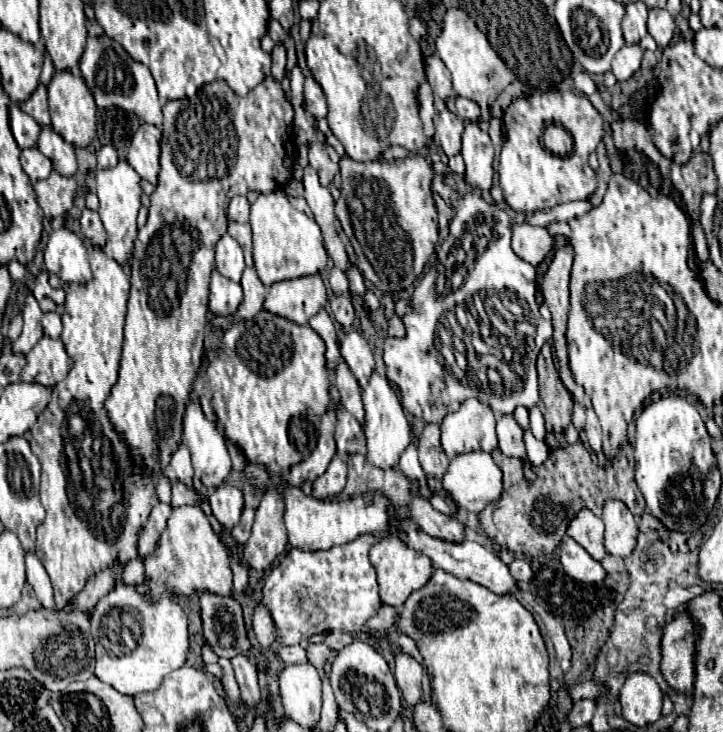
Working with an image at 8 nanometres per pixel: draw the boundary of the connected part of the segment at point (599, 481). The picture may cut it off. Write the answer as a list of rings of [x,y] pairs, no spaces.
[[[572,444],[560,450],[552,450],[548,462],[536,470],[536,482],[524,482],[522,466],[518,458],[508,458],[500,450],[492,452],[496,466],[502,470],[502,496],[490,502],[480,514],[480,526],[486,536],[524,556],[544,556],[556,550],[562,536],[566,534],[568,522],[582,510],[590,508],[596,516],[602,516],[604,502],[610,498],[622,500],[634,516],[640,516],[646,508],[644,496],[640,494],[634,480],[634,452],[632,446],[624,446],[620,454],[604,468],[592,462],[592,452],[582,444]]]

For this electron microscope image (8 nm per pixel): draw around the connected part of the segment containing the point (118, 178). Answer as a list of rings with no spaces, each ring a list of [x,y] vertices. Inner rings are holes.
[[[124,160],[118,162],[116,168],[112,170],[100,170],[96,174],[96,182],[98,182],[98,200],[100,200],[100,220],[104,224],[104,230],[108,234],[106,244],[102,246],[104,254],[108,258],[114,258],[120,266],[126,266],[132,258],[132,248],[134,248],[134,240],[136,240],[136,214],[140,204],[140,196],[142,196],[142,188],[140,188],[140,176],[132,170],[132,166]]]

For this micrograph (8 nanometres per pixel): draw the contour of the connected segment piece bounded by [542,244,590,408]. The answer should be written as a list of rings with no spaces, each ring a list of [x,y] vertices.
[[[566,244],[564,248],[558,248],[554,258],[552,258],[552,264],[548,268],[548,272],[544,274],[544,280],[542,280],[542,296],[544,296],[544,304],[550,308],[552,312],[552,326],[554,326],[554,334],[552,334],[552,346],[556,350],[556,356],[558,356],[558,372],[560,372],[560,380],[564,382],[564,386],[568,388],[568,392],[572,394],[572,398],[590,408],[590,398],[586,396],[584,388],[576,386],[574,378],[572,378],[572,372],[568,370],[568,354],[566,354],[566,320],[568,320],[568,308],[570,308],[570,302],[568,302],[568,282],[570,282],[570,268],[572,268],[572,260],[574,260],[574,254],[572,254],[572,248]]]

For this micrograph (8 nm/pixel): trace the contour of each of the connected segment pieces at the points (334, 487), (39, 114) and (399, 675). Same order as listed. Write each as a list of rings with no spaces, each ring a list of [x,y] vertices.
[[[338,456],[330,462],[328,470],[312,482],[312,498],[324,500],[328,496],[336,496],[346,486],[346,462]]]
[[[40,84],[32,96],[24,102],[18,104],[22,112],[30,114],[40,126],[50,126],[50,114],[48,114],[48,94],[46,94],[46,86]]]
[[[398,652],[394,656],[396,660],[396,666],[394,666],[394,678],[396,678],[396,684],[404,696],[404,700],[408,702],[408,706],[414,706],[420,698],[422,698],[422,690],[420,690],[420,684],[422,684],[422,676],[424,676],[424,670],[420,666],[418,660],[414,660],[410,654],[406,652]]]

